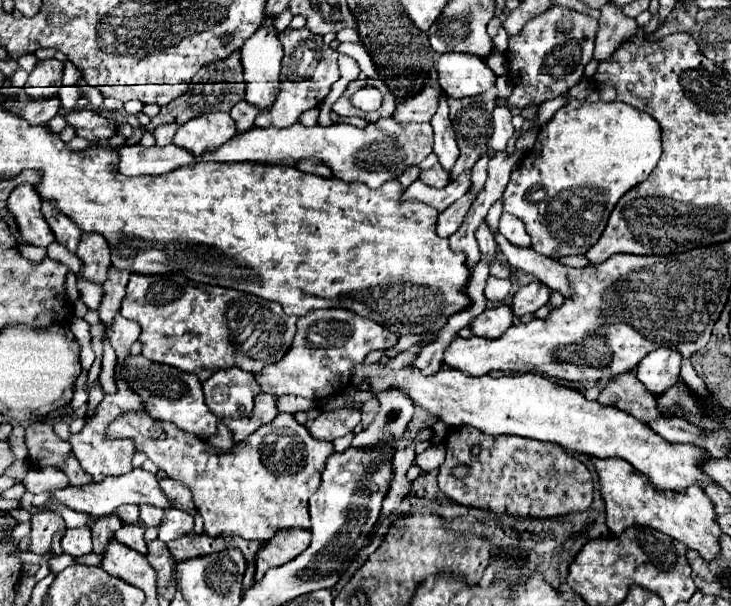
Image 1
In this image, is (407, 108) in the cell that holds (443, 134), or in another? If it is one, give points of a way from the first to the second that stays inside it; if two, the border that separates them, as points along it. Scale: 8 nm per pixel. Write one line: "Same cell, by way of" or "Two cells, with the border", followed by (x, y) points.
Two cells, with the border (430, 122), (432, 120), (432, 117), (434, 117), (436, 111), (438, 110), (440, 99), (446, 95)

